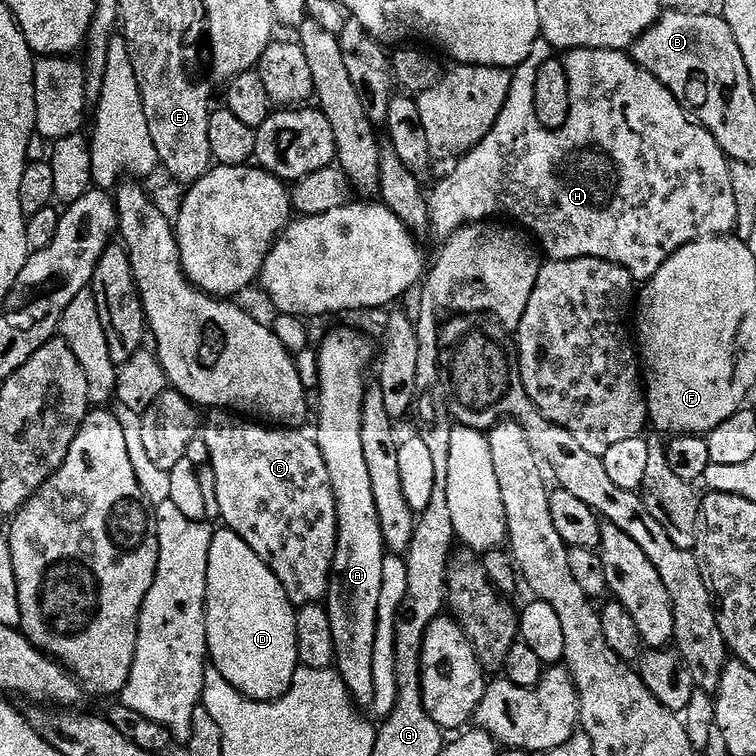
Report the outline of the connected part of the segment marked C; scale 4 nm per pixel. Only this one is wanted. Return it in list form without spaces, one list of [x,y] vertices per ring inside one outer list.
[[[212,410],[207,413],[206,419],[202,424],[202,438],[206,442],[208,451],[208,464],[212,468],[212,484],[216,487],[216,496],[214,492],[214,508],[220,511],[223,527],[229,528],[278,578],[278,582],[286,590],[288,600],[294,606],[303,606],[308,604],[320,604],[328,594],[328,579],[332,577],[332,559],[336,549],[336,499],[334,490],[330,486],[330,474],[326,470],[326,462],[322,458],[322,450],[316,445],[315,439],[308,436],[300,428],[282,428],[279,426],[269,426],[264,422],[253,422],[248,418],[241,418],[227,410]]]

